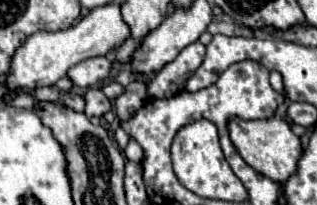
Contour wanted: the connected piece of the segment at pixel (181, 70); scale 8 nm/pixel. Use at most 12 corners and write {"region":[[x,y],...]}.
{"region":[[184,47],[148,85],[148,95],[162,99],[182,91],[202,65],[206,47]]}

